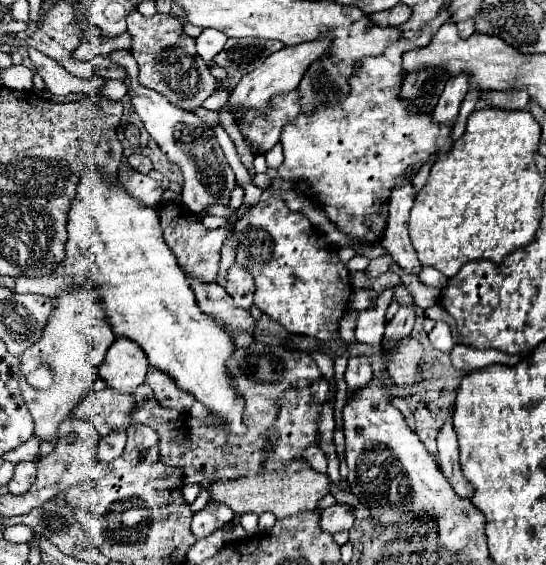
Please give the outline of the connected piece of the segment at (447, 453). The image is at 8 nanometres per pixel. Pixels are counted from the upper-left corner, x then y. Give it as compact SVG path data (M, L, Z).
M450 420L446 422L446 428L442 428L442 432L438 434L438 458L440 458L440 470L452 484L454 492L460 498L472 498L474 488L470 486L468 480L464 480L464 474L460 470L458 438L456 438L456 432Z

